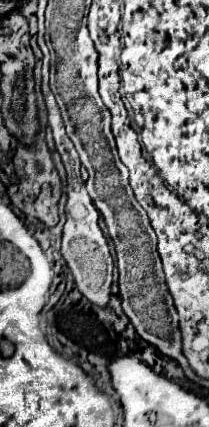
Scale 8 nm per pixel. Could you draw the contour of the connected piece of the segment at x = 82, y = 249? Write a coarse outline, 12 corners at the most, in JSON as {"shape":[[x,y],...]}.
{"shape":[[48,88],[42,94],[66,168],[62,256],[78,290],[108,306],[112,256],[98,210],[80,178],[80,160]]}

